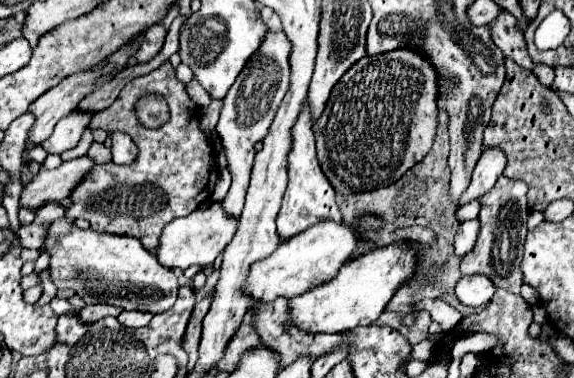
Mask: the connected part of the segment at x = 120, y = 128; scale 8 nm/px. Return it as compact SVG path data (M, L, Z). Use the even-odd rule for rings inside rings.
M165 62L157 70L133 78L129 84L125 84L119 98L105 112L97 112L93 116L89 128L101 128L108 134L129 134L139 148L139 156L129 166L93 166L83 182L79 182L69 196L71 206L67 208L67 212L73 212L73 220L89 220L91 228L97 232L135 236L141 240L143 248L155 252L163 228L171 220L197 210L197 206L205 202L215 188L215 174L219 172L215 168L211 145L205 134L199 130L199 118L201 112L197 104L187 96L185 84L177 80L171 62ZM151 92L163 94L171 110L171 120L157 130L143 128L135 120L135 100ZM127 196L133 196L133 204L129 204Z

